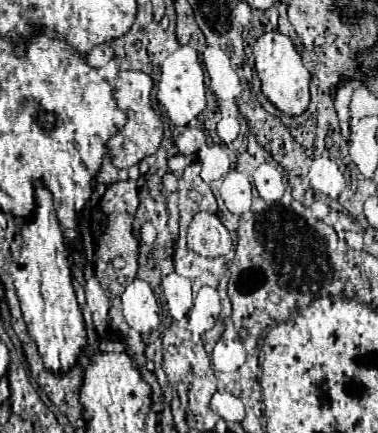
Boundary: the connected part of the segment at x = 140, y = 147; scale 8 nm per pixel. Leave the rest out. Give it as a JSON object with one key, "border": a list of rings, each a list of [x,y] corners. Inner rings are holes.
{"border":[[[118,71],[116,79],[110,81],[116,105],[120,107],[120,111],[126,113],[126,125],[108,139],[106,147],[108,147],[108,155],[114,163],[116,169],[128,169],[132,165],[138,165],[144,157],[156,153],[156,149],[160,147],[162,141],[162,121],[160,117],[154,113],[152,109],[152,101],[150,101],[150,91],[152,91],[152,79],[150,75],[142,73],[142,71]]]}

